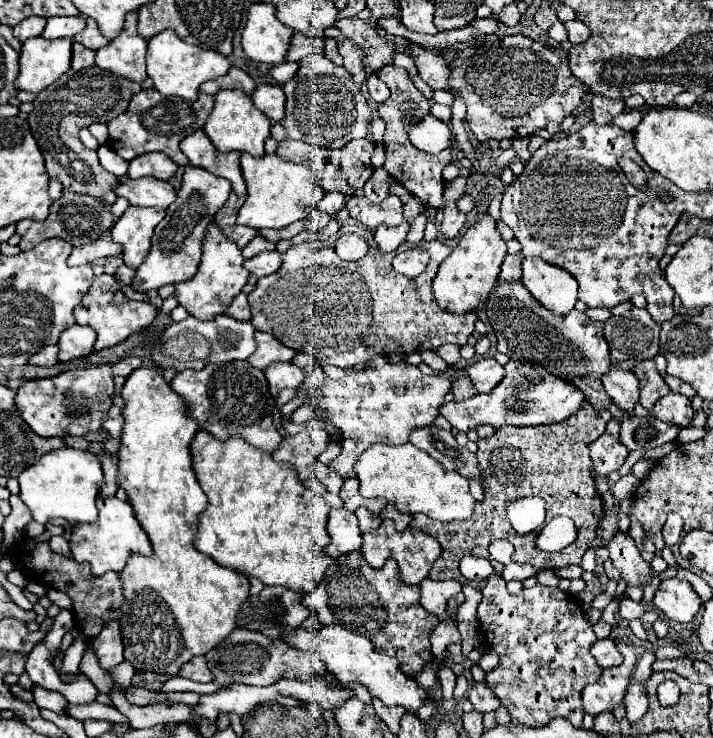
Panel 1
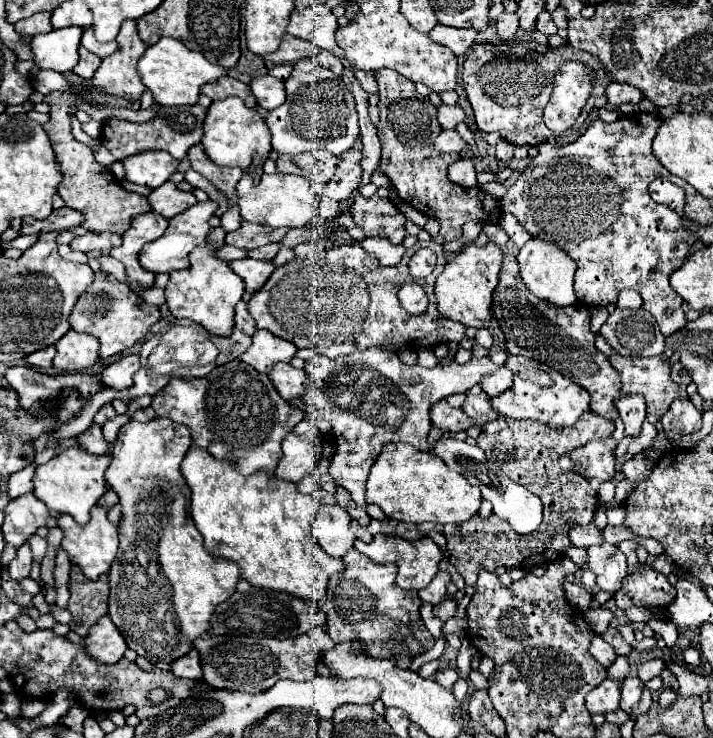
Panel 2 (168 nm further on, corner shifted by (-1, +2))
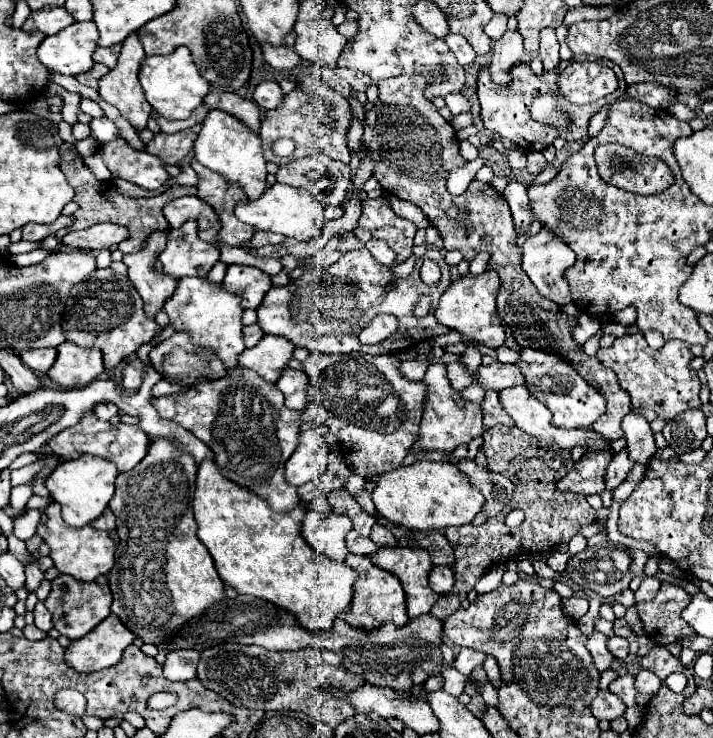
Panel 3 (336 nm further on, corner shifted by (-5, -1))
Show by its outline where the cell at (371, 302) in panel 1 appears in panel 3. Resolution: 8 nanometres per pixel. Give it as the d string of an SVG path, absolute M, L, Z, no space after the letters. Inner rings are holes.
M363 247L357 251L345 253L337 263L333 263L327 269L313 269L305 273L301 279L285 285L285 287L273 287L265 295L261 307L257 309L259 325L265 333L281 335L289 339L297 347L307 347L311 353L369 353L369 355L383 355L391 353L395 349L395 339L401 337L401 349L407 349L415 343L421 343L433 335L449 333L447 327L439 327L435 321L435 327L431 327L431 313L423 319L417 319L413 315L413 309L417 305L419 295L433 295L437 291L445 291L445 287L451 283L449 265L443 261L443 253L429 247L425 251L427 257L431 257L441 267L441 283L435 287L423 285L419 277L419 265L421 259L415 265L415 271L404 279L395 279L391 271L385 265L379 265L373 255ZM393 281L393 289L387 289L387 283ZM379 313L395 315L399 320L399 327L393 335L389 335L385 341L377 345L361 345L357 335L363 327L371 323L371 319Z

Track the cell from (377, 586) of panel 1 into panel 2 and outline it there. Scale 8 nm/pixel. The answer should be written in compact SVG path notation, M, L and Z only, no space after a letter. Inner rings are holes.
M351 548L345 556L343 556L343 564L345 564L345 570L339 572L339 574L333 574L329 584L327 584L327 600L319 604L319 608L325 612L327 616L327 634L331 636L333 642L349 642L349 640L363 640L365 644L373 644L373 642L391 642L395 640L399 644L399 654L395 654L395 660L397 660L397 666L399 668L409 668L411 664L411 654L407 650L407 646L403 644L403 634L399 632L401 626L407 626L411 636L415 636L415 640L421 644L423 650L429 650L433 644L435 644L435 638L431 636L431 632L425 628L423 620L421 620L421 614L419 614L419 608L421 608L421 600L417 596L415 590L405 590L405 588L399 588L395 584L395 574L397 574L397 566L395 564L373 564L369 558L361 556L355 548Z

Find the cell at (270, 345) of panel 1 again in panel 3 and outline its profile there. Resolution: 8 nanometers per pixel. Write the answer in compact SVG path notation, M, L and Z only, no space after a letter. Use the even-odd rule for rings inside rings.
M265 335L255 347L245 349L239 355L239 365L253 369L263 379L275 383L281 375L281 371L287 367L289 359L293 357L295 345L287 341L285 337L277 335Z

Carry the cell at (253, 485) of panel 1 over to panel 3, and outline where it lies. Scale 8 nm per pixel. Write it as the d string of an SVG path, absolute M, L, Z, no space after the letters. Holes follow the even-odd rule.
M203 461L197 471L197 489L193 497L193 511L195 521L199 525L199 539L209 549L215 569L221 577L221 581L229 587L233 587L237 593L253 595L259 599L265 599L273 605L283 607L291 615L295 615L295 621L303 625L309 631L329 631L333 629L333 621L347 611L351 605L353 595L353 583L357 579L355 571L347 565L339 565L333 559L323 557L317 553L299 533L301 521L305 517L305 509L297 507L295 511L287 513L275 513L261 497L255 493L237 487L229 479L225 479L217 465L213 461Z

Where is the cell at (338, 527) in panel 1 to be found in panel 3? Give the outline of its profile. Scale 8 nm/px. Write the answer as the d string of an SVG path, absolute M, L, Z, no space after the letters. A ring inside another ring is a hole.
M307 511L303 523L301 523L301 535L307 543L321 555L333 559L333 561L345 561L347 547L345 547L345 535L353 529L353 523L347 515L337 513L317 513Z

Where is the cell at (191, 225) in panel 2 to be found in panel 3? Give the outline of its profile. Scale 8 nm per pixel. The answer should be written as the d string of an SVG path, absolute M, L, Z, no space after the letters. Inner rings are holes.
M187 221L167 235L167 247L159 255L163 273L175 279L205 277L219 261L219 249L197 237L197 223Z

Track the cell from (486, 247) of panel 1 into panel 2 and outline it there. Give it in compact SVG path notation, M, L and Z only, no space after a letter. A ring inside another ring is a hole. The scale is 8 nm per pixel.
M487 242L485 246L465 246L457 252L437 276L435 282L435 298L437 308L443 316L457 320L465 326L487 328L491 322L491 294L499 282L499 270L503 262L503 250L495 242Z

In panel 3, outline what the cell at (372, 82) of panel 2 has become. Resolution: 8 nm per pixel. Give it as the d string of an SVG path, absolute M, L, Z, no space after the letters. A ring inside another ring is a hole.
M335 67L333 69L341 79L345 79L355 93L363 93L367 89L367 85L371 83L371 79L359 71L353 71L353 69L343 69L343 67Z

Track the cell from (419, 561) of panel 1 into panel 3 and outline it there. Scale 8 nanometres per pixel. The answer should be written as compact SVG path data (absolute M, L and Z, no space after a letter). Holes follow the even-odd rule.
M395 547L395 549L379 549L375 555L369 557L379 569L389 571L395 575L403 589L407 601L409 619L429 613L433 603L439 595L429 587L427 571L431 571L433 563L423 549L409 549L409 547Z

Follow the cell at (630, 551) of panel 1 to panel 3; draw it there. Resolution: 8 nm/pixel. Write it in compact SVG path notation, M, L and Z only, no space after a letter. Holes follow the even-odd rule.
M663 583L657 597L647 603L639 603L639 619L645 635L655 645L677 643L681 639L695 637L695 631L681 619L683 607L691 601L691 595L677 583Z

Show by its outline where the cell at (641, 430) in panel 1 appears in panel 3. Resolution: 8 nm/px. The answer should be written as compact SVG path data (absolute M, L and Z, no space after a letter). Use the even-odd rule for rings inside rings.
M623 449L623 451L615 453L615 455L613 455L613 459L611 459L611 463L607 465L605 489L607 489L607 491L613 491L619 483L623 483L631 467L633 467L633 463L631 463L631 459L627 457L627 449Z

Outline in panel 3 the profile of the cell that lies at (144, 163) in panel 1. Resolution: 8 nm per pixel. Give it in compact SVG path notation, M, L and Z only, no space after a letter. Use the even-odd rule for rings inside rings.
M115 139L97 147L113 177L131 181L143 189L159 189L167 179L163 161L147 151L133 151L125 139Z

